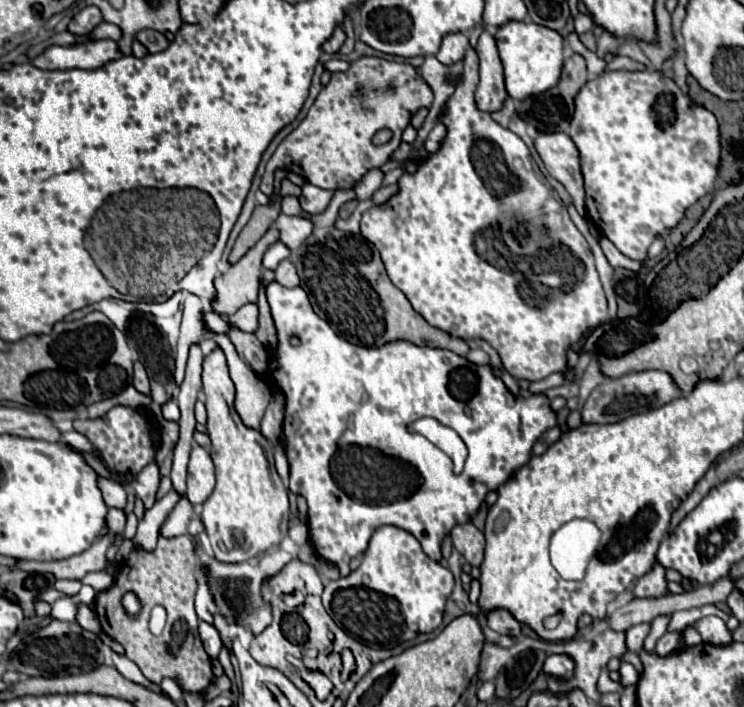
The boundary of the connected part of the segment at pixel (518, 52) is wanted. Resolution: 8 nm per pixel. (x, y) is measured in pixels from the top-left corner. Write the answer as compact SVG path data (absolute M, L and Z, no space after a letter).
M509 21L497 29L495 41L505 67L505 85L509 97L527 99L529 95L539 95L551 89L559 81L563 65L563 37L557 31L537 23Z

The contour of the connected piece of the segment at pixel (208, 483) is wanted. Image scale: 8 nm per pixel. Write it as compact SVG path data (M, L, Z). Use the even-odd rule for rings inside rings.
M193 443L191 449L191 459L189 459L189 477L187 477L187 493L185 497L197 505L203 503L213 487L215 487L215 473L213 473L213 461L207 453L207 449L203 449L201 445Z

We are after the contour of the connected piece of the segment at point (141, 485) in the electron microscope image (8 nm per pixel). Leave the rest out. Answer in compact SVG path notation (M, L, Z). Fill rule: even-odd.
M151 461L135 479L135 491L137 497L145 503L147 509L151 509L157 501L157 489L161 483L161 473L159 473L159 465L155 465L155 461Z

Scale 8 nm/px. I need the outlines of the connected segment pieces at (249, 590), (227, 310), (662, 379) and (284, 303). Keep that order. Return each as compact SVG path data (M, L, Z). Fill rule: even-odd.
M193 537L193 549L195 549L195 555L197 555L197 561L199 561L199 567L201 569L207 569L207 583L211 585L211 595L213 595L213 601L217 605L217 611L229 619L229 617L235 617L237 621L239 619L245 619L245 627L251 629L253 635L259 635L263 629L267 629L267 625L271 625L271 617L273 617L273 607L269 601L263 599L263 587L265 583L275 577L275 573L281 573L283 567L293 559L287 551L283 551L281 547L275 547L271 551L267 551L263 557L259 557L257 563L239 563L239 565L225 565L225 563L219 563L215 559L211 559L201 541Z
M271 227L237 263L229 267L227 273L215 279L217 295L211 299L211 309L223 317L233 315L241 305L257 301L259 277L261 277L261 257L269 245L279 239L279 231Z
M641 371L641 373L627 373L617 379L607 379L599 387L593 389L589 399L581 407L581 419L583 423L617 423L621 419L627 419L635 413L657 409L675 397L679 397L681 391L673 383L673 379L665 371Z
M271 281L267 285L267 299L269 299L269 305L271 305L271 315L275 319L275 327L277 327L277 347L275 347L275 357L269 361L269 369L265 373L265 379L273 383L273 389L279 391L281 387L281 393L285 395L285 421L283 421L283 447L285 447L285 455L289 459L289 489L299 495L305 497L307 505L309 505L309 529L311 529L311 541L317 549L317 553L335 563L341 571L341 575L349 575L349 561L353 557L357 557L359 553L363 553L367 549L367 543L369 543L369 537L373 535L373 531L381 525L395 525L395 527L401 527L405 531L409 531L411 535L415 535L415 539L421 543L423 551L439 561L441 559L441 539L445 535L451 533L451 529L457 525L457 523L467 523L471 521L471 517L479 511L481 503L485 501L485 495L491 491L491 489L497 489L501 483L505 483L513 471L517 471L519 467L523 467L529 457L531 457L531 447L533 443L541 437L543 431L555 427L555 413L549 409L549 399L545 395L529 395L529 397L521 397L521 399L515 399L507 387L503 385L503 381L499 377L493 375L491 367L489 365L473 365L469 363L465 357L459 357L451 351L445 351L445 349L433 349L433 347L427 347L427 345L413 345L409 341L391 341L383 347L359 347L359 345L353 345L345 339L341 339L333 329L331 325L321 319L313 309L311 309L311 303L309 303L309 297L307 293L303 291L303 287L285 287L277 281ZM297 335L301 339L301 345L299 347L293 347L289 345L289 337ZM419 417L435 417L437 421L441 421L443 425L449 425L449 427L455 427L455 431L459 433L459 437L465 441L467 449L469 449L469 457L465 461L465 469L461 475L453 475L451 473L451 463L449 459L443 455L441 449L437 449L435 445L431 445L431 441L427 441L423 435L417 435L417 433L411 433L407 431L407 425Z

